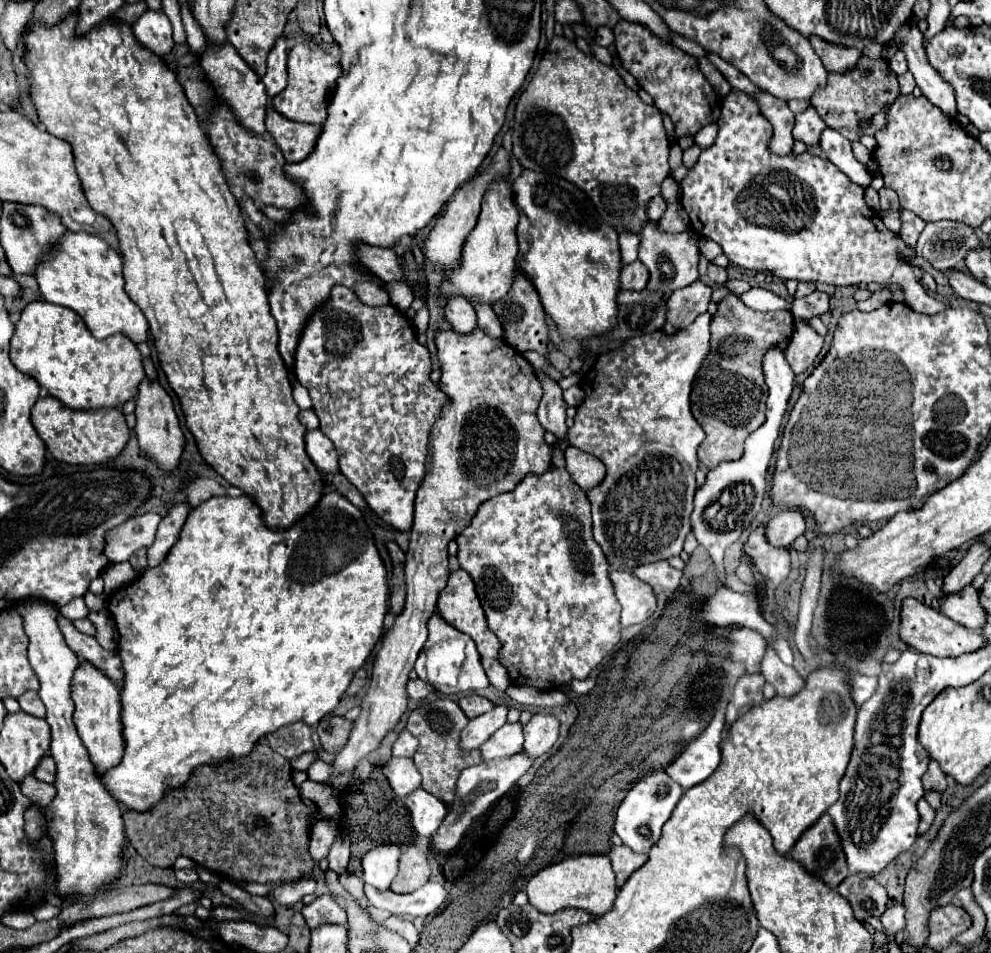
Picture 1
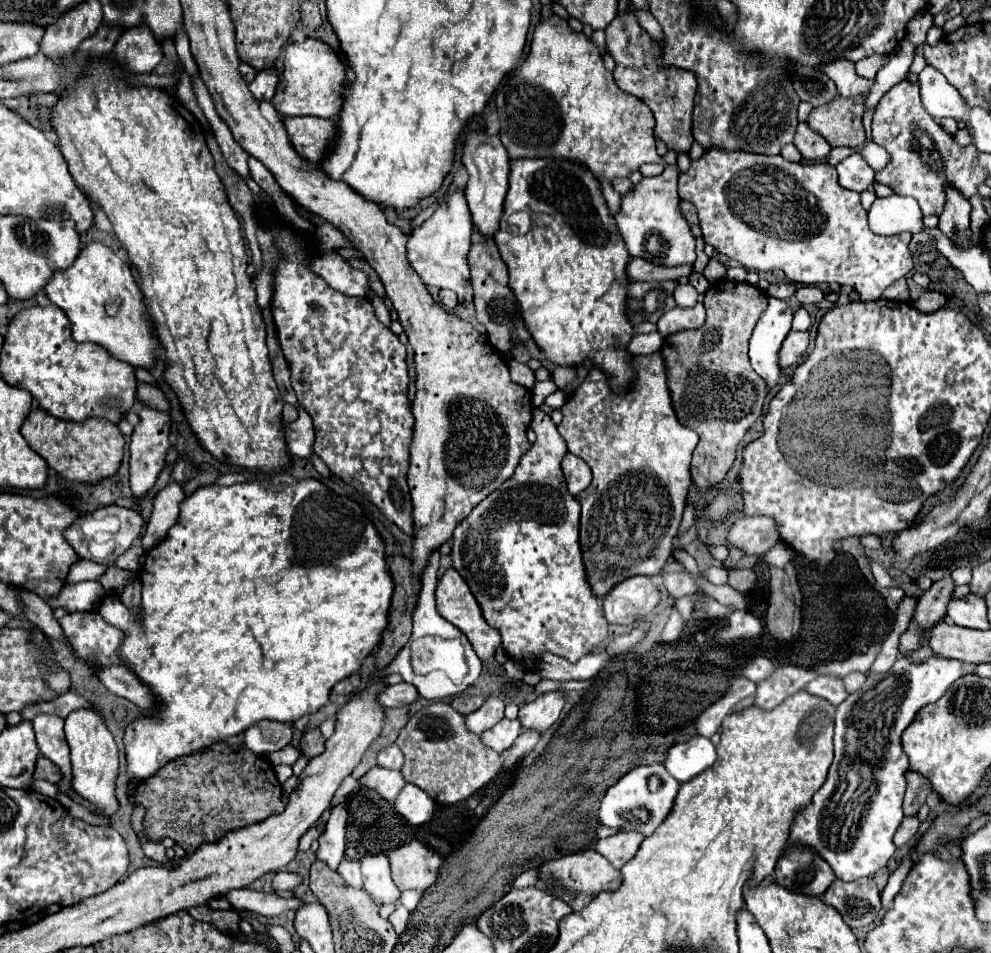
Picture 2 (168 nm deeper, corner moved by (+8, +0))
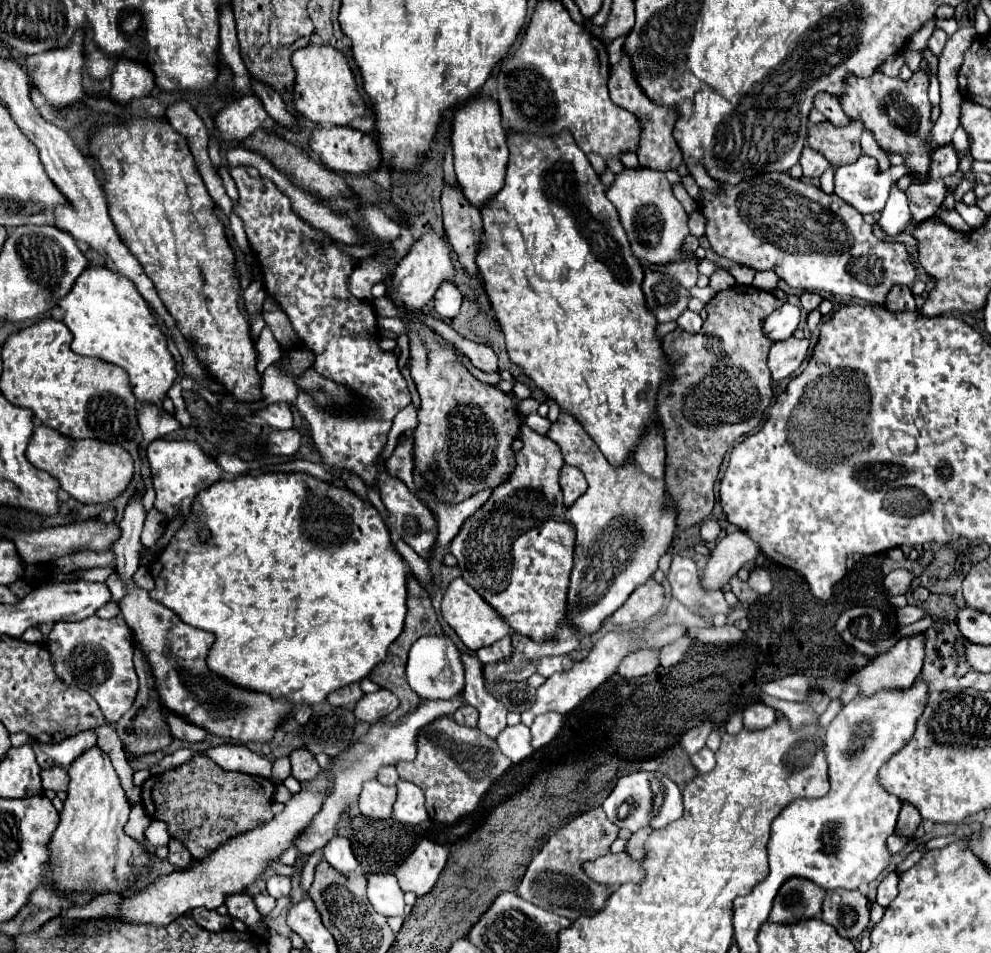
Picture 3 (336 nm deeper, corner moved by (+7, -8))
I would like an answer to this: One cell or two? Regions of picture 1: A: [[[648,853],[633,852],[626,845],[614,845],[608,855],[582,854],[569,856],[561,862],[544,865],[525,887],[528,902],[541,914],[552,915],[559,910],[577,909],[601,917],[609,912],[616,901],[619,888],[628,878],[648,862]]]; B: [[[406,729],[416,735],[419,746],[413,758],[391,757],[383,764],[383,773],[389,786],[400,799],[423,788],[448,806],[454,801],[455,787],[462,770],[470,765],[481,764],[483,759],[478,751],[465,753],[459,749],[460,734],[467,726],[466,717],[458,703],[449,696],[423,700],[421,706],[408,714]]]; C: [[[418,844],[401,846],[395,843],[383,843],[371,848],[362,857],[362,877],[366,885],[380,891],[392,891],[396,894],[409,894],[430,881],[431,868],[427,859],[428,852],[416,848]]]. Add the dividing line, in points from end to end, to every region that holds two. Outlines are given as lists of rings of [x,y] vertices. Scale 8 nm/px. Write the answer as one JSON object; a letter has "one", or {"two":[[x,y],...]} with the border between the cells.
{"A":{"two":[[608,855],[613,873],[617,890]]},"B":{"two":[[413,758],[412,761],[421,776],[421,786]]},"C":{"two":[[402,846],[398,859],[398,869],[391,880],[389,890]]}}

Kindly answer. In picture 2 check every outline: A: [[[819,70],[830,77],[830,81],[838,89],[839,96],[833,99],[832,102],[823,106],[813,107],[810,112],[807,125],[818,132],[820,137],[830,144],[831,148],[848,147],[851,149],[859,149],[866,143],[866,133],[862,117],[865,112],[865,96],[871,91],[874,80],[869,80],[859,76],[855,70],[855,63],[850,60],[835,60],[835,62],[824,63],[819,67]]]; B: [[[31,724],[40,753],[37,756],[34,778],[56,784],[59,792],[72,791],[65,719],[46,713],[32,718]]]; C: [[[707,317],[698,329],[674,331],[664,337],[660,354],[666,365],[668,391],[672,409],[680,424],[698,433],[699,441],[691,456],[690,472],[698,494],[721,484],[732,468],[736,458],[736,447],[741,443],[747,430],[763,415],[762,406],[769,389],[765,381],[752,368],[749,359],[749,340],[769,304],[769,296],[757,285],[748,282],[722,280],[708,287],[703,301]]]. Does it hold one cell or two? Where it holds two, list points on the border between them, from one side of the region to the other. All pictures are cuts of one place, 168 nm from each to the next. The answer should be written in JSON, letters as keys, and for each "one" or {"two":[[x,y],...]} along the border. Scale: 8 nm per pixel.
{"A":{"two":[[839,95],[841,94],[845,97],[861,94],[864,96]]},"B":{"two":[[40,754],[48,757],[59,770],[61,779],[56,784]]},"C":"one"}

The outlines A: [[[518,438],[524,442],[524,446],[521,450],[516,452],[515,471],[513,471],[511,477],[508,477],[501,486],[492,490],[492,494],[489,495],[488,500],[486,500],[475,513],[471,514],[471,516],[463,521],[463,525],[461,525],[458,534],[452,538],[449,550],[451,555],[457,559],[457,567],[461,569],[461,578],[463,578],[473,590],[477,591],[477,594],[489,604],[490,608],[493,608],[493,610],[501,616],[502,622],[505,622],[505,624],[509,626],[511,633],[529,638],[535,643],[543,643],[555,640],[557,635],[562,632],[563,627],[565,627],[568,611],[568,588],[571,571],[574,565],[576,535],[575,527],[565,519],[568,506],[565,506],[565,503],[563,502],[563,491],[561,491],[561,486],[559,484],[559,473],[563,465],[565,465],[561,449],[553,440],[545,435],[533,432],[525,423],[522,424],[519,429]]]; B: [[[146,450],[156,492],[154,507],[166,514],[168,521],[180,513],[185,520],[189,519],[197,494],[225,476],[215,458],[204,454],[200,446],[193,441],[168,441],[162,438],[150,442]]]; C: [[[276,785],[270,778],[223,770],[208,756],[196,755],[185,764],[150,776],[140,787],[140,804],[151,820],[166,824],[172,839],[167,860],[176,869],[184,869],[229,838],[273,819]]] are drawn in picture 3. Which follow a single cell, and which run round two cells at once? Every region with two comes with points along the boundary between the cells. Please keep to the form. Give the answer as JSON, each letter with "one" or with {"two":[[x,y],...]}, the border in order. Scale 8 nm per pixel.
{"A":"one","B":"one","C":{"two":[[172,839],[176,839],[193,858]]}}

